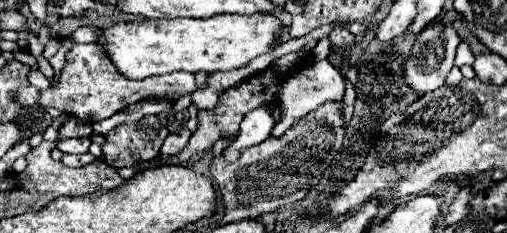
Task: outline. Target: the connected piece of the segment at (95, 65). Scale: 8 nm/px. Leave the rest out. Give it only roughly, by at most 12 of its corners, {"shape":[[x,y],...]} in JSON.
{"shape":[[73,45],[39,105],[95,123],[195,91],[191,73],[131,81],[99,45]]}

